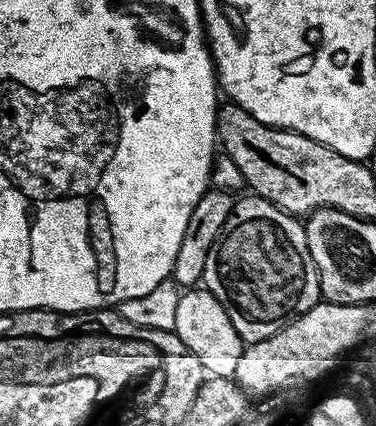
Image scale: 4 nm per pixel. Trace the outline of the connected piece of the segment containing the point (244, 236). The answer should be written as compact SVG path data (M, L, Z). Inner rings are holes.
M245 194L241 198L234 203L230 216L207 254L203 284L212 296L219 298L239 338L245 344L254 344L263 338L271 338L282 324L311 310L322 299L322 294L317 268L307 246L304 223L262 196Z

